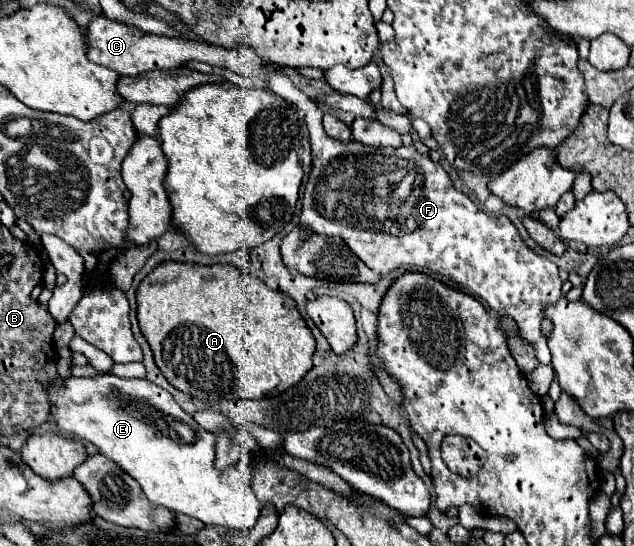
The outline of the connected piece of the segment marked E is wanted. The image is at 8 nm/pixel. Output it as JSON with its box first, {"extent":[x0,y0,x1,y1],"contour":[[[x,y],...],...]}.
{"extent":[49,373,261,529],"contour":[[[111,373],[87,379],[71,377],[65,381],[65,387],[61,387],[59,379],[53,381],[49,389],[49,401],[53,403],[51,415],[59,429],[79,439],[91,441],[105,457],[115,461],[141,485],[143,493],[151,503],[163,505],[175,513],[191,515],[203,521],[205,525],[221,525],[227,529],[251,529],[257,523],[261,503],[257,501],[255,491],[251,487],[255,457],[249,453],[249,463],[247,455],[243,455],[243,459],[239,459],[233,467],[223,471],[217,469],[215,435],[199,427],[193,421],[193,417],[187,415],[163,387],[147,381],[146,378],[125,379],[115,377]]]}

